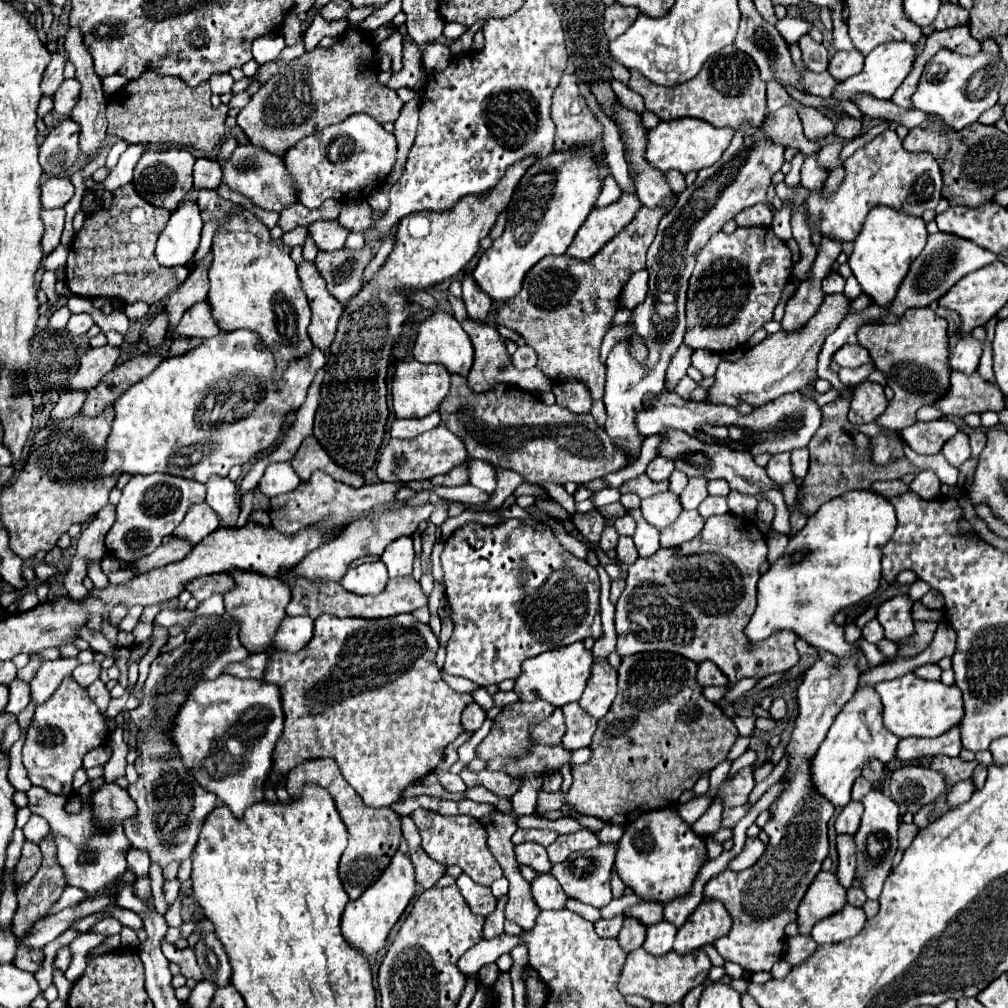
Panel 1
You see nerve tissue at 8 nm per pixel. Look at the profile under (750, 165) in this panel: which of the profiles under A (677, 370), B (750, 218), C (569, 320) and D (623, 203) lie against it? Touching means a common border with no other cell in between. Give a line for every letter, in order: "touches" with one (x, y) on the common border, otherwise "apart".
A: touches (668, 364)
B: touches (752, 205)
C: touches (653, 240)
D: apart

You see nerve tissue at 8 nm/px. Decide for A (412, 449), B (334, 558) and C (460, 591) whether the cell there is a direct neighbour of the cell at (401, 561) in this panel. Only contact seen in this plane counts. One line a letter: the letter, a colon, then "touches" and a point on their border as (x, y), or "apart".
A: apart
B: touches (393, 540)
C: apart

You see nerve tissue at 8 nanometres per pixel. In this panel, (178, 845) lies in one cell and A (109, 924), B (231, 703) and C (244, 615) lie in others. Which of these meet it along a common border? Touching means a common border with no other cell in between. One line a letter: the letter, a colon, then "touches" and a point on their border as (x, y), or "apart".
A: apart
B: touches (178, 747)
C: touches (239, 630)

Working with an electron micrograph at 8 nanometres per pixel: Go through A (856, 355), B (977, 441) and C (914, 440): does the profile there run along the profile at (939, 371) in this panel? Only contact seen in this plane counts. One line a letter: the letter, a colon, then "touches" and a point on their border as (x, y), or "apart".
A: touches (867, 350)
B: apart
C: touches (907, 426)

